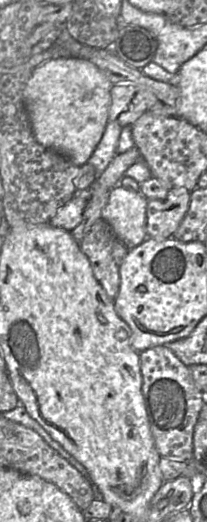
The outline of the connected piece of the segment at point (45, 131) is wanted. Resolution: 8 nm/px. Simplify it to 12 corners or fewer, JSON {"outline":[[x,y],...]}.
{"outline":[[83,58],[36,67],[23,91],[36,141],[86,164],[112,87]]}

